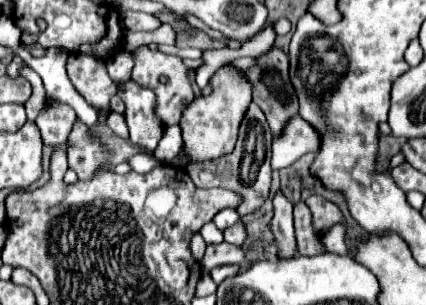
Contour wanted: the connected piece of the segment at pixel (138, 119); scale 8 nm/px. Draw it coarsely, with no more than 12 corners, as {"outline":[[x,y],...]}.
{"outline":[[134,80],[118,86],[130,140],[154,150],[164,134],[156,94]]}

